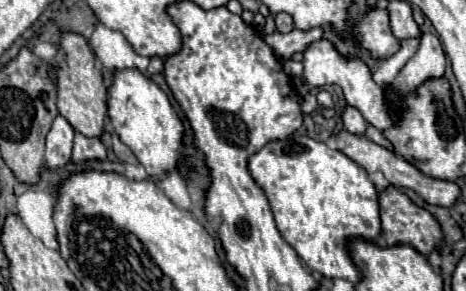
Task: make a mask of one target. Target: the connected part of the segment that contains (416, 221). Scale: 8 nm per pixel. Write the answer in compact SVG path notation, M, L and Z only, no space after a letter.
M389 185L385 191L379 193L379 205L381 205L381 233L385 245L389 247L409 245L425 257L429 257L431 251L437 251L439 245L443 245L443 231L437 219L429 211L417 207L407 195L399 193L395 187Z

